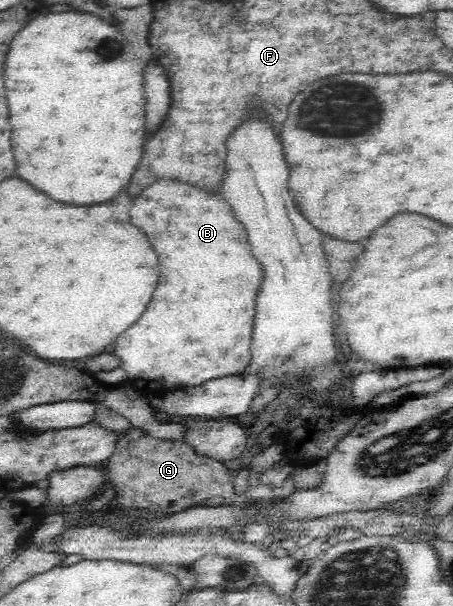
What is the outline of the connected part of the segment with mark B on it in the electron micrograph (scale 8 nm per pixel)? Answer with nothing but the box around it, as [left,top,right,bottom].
[115,179,261,393]

